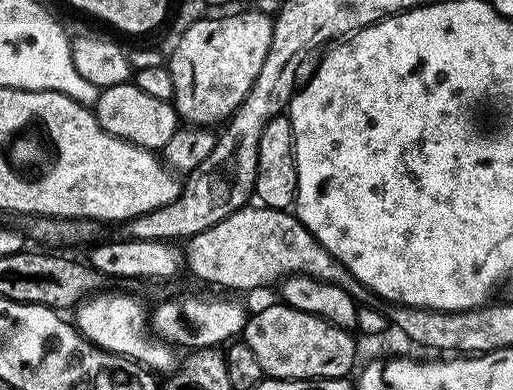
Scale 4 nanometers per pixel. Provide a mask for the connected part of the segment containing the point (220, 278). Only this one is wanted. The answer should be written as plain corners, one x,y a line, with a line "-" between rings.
241,208
216,222
216,226
185,241
184,260
188,272
190,268
196,279
215,284
218,290
239,288
246,292
249,288
258,288
261,284
270,284
273,280
278,282
297,274
315,276
318,280
340,286
355,298
361,297
364,292
362,283
298,221
297,215
281,208

